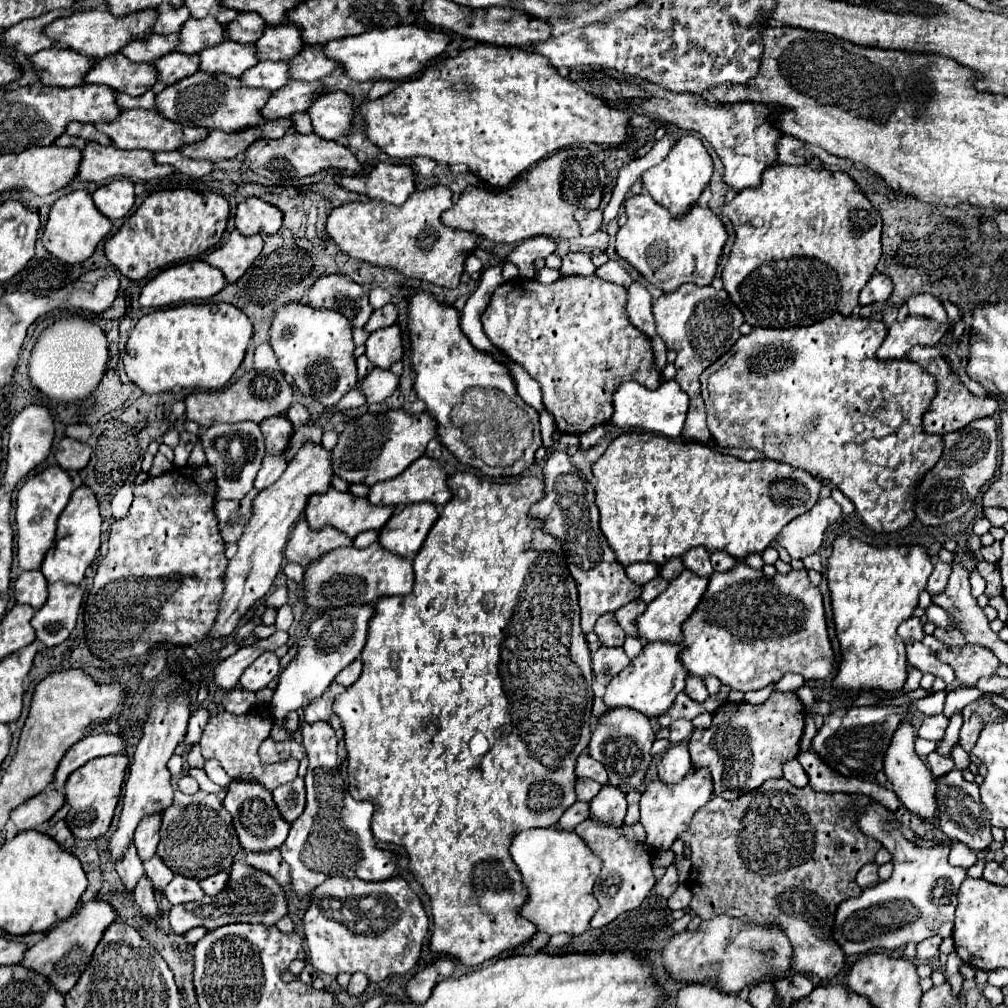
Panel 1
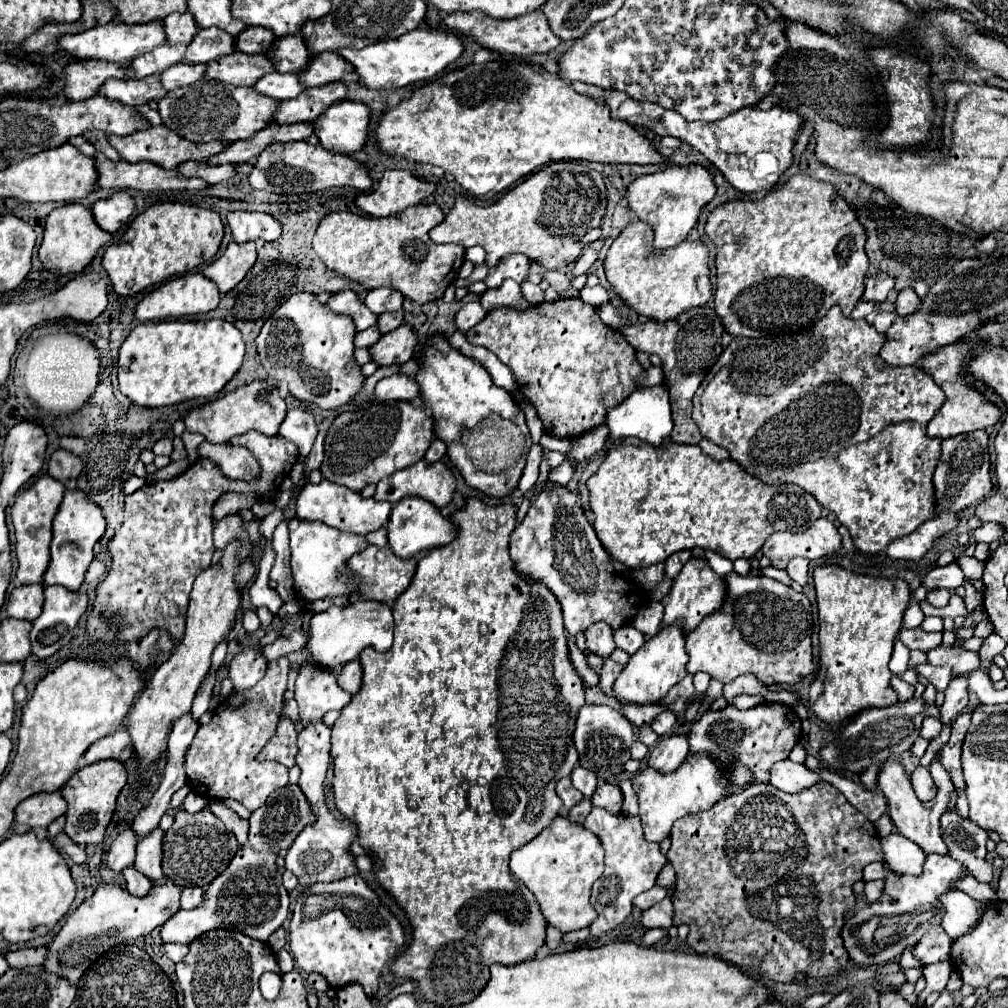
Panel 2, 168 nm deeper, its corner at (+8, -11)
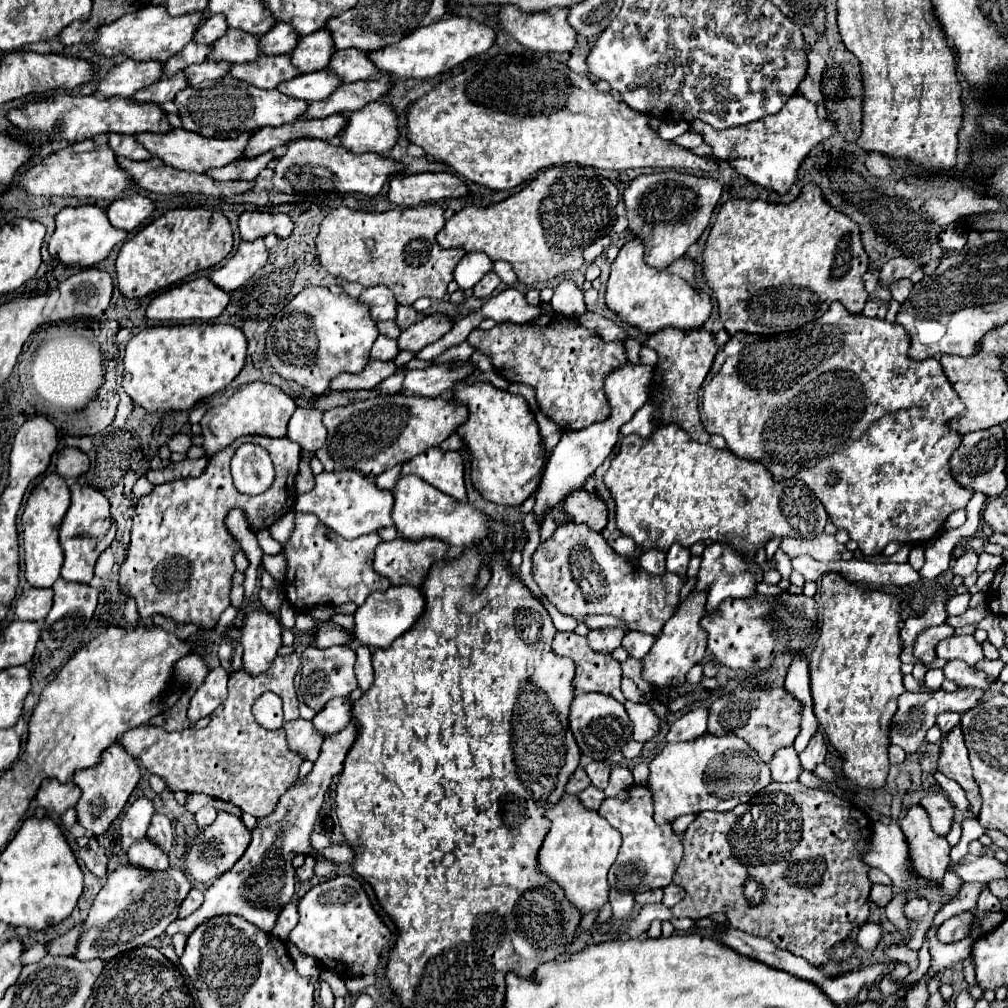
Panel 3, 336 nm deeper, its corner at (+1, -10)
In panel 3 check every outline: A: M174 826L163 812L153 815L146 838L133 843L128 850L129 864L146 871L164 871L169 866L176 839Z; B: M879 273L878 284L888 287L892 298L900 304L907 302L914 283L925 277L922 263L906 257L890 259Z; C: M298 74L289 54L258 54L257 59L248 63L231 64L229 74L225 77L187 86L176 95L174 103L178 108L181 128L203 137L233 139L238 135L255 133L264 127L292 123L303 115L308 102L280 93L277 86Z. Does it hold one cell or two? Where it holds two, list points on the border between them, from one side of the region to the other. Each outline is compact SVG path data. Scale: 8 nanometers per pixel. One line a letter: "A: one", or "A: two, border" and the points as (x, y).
A: two, border (146, 837), (157, 846), (169, 855)
B: two, border (914, 282), (909, 278), (901, 278), (895, 280), (889, 287)
C: two, border (228, 74), (260, 88), (276, 88)

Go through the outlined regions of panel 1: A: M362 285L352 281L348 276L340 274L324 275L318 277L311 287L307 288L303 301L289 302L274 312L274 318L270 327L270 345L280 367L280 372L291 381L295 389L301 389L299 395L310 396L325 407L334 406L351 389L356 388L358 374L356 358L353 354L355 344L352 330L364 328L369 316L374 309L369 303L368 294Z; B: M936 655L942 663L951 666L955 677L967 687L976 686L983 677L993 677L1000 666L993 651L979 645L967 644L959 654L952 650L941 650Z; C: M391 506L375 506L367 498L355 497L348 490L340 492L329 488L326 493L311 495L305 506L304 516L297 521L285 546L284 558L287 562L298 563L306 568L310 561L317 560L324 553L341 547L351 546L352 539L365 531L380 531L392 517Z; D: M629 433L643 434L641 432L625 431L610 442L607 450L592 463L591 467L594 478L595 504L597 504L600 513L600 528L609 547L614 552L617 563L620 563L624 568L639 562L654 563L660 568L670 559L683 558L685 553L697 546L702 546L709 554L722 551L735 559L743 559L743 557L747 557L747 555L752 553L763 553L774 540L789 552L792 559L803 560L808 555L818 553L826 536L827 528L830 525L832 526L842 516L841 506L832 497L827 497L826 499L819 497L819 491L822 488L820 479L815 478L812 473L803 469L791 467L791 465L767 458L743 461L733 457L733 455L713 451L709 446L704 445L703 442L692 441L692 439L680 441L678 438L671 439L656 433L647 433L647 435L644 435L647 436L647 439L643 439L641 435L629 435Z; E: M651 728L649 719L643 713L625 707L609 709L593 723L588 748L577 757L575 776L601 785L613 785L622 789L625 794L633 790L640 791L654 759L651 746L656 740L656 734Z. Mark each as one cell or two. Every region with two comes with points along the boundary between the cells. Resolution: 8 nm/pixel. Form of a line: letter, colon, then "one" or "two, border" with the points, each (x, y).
A: two, border (303, 301), (305, 304), (316, 309), (331, 309), (340, 312), (353, 328)
B: one
C: two, border (303, 517), (307, 525), (313, 530), (321, 530), (328, 526), (344, 533), (351, 540)
D: two, border (820, 498), (809, 510), (793, 518), (778, 533), (776, 540)
E: two, border (587, 749), (589, 754), (604, 767), (608, 783)

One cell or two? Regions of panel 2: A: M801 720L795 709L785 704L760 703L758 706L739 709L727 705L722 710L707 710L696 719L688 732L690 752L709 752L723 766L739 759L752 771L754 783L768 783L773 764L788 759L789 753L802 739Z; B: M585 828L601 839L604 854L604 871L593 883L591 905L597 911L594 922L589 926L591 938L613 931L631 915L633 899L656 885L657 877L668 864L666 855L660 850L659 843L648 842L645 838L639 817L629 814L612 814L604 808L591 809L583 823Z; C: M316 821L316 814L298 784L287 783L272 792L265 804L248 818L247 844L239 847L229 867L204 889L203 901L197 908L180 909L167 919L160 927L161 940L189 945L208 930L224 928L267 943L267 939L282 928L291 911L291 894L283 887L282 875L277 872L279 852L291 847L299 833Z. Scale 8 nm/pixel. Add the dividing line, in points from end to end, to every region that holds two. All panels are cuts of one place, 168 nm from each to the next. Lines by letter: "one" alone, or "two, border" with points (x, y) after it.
A: one
B: one
C: one

